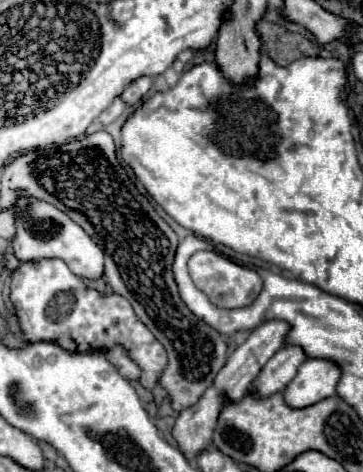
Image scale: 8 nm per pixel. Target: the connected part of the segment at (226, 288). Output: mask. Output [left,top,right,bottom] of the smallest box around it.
[189,251,263,309]

